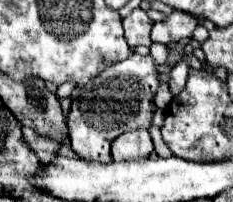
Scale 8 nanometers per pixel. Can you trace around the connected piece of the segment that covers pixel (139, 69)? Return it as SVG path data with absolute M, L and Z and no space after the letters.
M133 52L129 58L111 64L99 76L89 80L77 90L67 116L71 148L83 160L109 162L111 142L129 130L137 130L139 124L149 124L155 112L155 92L159 88L159 74L153 56L141 56Z

